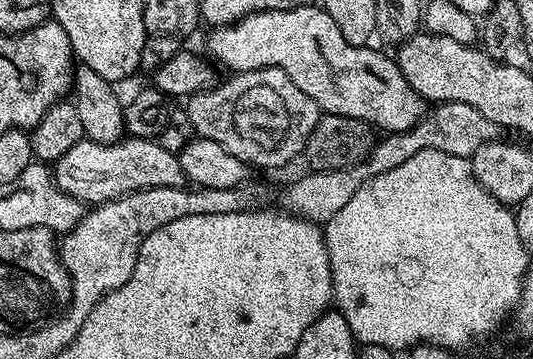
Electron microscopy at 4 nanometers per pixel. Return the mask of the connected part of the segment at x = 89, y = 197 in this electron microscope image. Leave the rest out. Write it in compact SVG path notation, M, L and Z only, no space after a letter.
M124 137L118 143L94 143L92 139L84 138L83 142L73 145L73 149L69 149L69 153L65 153L60 159L55 160L53 174L56 185L65 194L81 200L84 205L108 203L111 199L119 199L134 191L181 187L185 183L178 155L169 153L169 149L165 149L154 139L136 139L134 137Z

